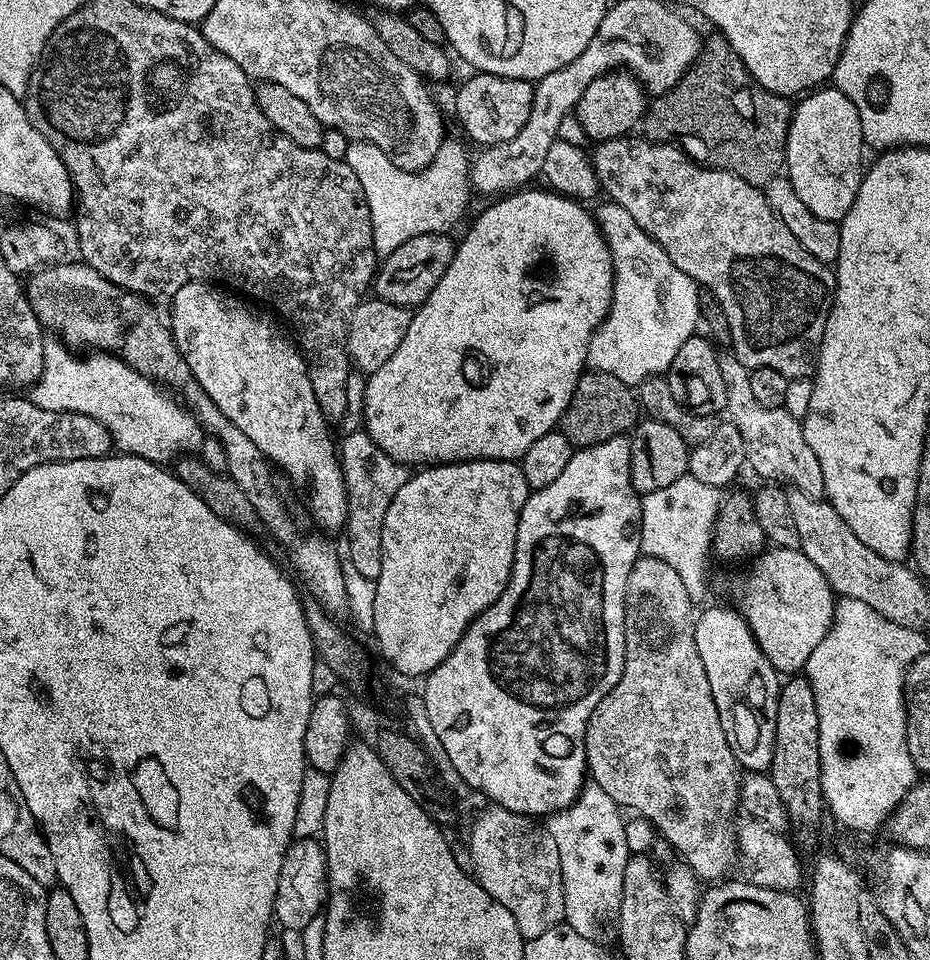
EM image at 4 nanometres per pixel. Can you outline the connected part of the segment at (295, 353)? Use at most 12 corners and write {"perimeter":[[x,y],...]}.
{"perimeter":[[170,297],[200,389],[343,529],[338,444],[304,353],[247,299]]}

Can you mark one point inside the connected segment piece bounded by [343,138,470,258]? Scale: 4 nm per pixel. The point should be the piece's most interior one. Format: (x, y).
(403, 204)

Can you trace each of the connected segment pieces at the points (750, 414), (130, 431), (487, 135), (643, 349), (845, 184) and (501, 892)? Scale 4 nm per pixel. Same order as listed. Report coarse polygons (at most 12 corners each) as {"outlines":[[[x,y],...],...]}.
{"outlines":[[[721,355],[724,412],[747,467],[823,497],[803,423],[750,391],[750,369]],[[44,341],[34,403],[161,466],[204,429],[119,355]],[[476,72],[454,109],[476,146],[518,134],[534,102],[531,80]],[[594,208],[612,301],[587,367],[639,386],[701,323],[700,288],[627,210]],[[834,86],[792,109],[788,181],[810,214],[854,206],[866,145]],[[493,804],[474,878],[533,940],[564,919],[557,845]]]}

